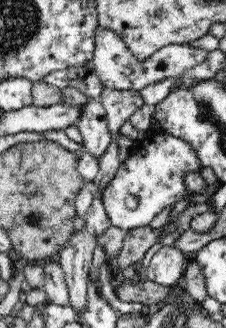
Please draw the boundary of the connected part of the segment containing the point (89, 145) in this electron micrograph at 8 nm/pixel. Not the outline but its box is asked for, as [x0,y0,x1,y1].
[76,97,112,159]

